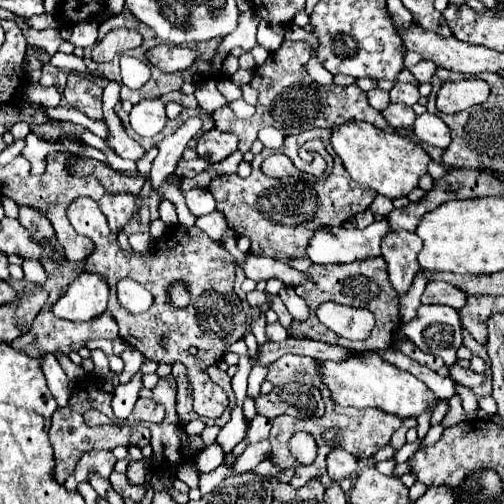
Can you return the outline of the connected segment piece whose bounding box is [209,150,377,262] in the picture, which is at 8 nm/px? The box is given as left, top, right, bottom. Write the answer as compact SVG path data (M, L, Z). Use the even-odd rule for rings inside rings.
M263 150L255 156L251 162L253 172L247 180L231 174L213 180L209 186L217 208L227 218L227 224L237 234L251 238L251 252L255 256L269 256L281 262L289 262L293 256L305 256L305 248L315 230L321 226L341 226L345 220L367 210L377 196L375 190L359 186L355 180L351 180L339 162L335 162L331 176L321 182L293 182L293 176L267 178L259 166L269 154L271 150Z

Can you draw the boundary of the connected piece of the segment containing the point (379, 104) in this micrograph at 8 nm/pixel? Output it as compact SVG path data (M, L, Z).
M381 88L369 90L369 92L367 92L367 100L369 100L369 104L371 104L373 108L377 108L377 110L383 110L385 106L389 106L389 94L387 94L385 90L381 90Z

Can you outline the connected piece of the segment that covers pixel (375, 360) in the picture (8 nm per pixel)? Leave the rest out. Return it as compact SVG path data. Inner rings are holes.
M361 352L353 354L343 362L317 362L317 370L321 380L325 382L331 398L339 406L355 406L355 408L379 408L383 412L395 414L399 418L419 416L423 410L435 410L437 396L413 374L399 370L397 366L389 364L375 352Z

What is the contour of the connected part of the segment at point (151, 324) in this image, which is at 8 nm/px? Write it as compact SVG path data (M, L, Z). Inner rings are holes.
M91 198L73 200L69 204L67 218L79 234L89 236L95 242L95 250L87 258L85 268L107 278L107 284L111 288L107 312L113 314L113 318L117 320L119 336L149 360L185 364L189 380L193 384L195 412L203 418L219 418L225 412L229 398L225 390L217 390L217 384L211 382L205 368L217 364L223 358L225 346L245 336L247 316L241 308L241 300L233 292L235 258L197 226L169 226L167 232L157 238L147 252L129 254L119 248L117 235L110 231L105 222L107 219L97 202L93 202ZM123 278L137 280L145 290L153 294L153 306L147 312L131 314L117 302L115 286ZM177 280L183 282L187 286L187 292L191 294L191 300L185 308L175 308L169 300L169 286ZM191 346L199 350L197 356L189 356Z

